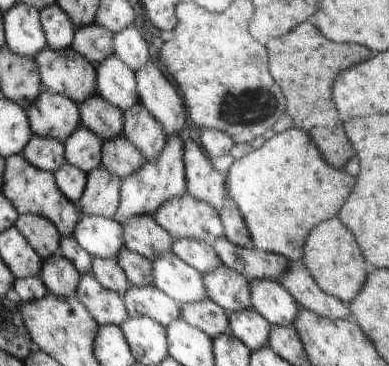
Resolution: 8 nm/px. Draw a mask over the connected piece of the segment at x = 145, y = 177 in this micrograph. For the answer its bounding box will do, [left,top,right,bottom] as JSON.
[114,133,186,224]

